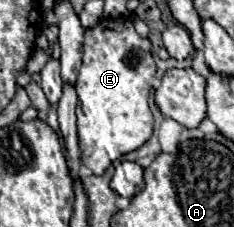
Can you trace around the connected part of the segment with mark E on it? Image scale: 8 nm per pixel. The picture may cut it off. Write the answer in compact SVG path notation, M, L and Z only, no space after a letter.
M102 18L94 28L86 28L84 30L84 48L82 48L82 66L80 66L80 72L78 72L78 80L76 80L76 94L78 94L78 106L76 106L76 116L78 116L78 140L80 140L80 150L82 150L82 164L88 166L96 176L104 174L104 170L114 162L118 160L120 156L140 148L150 136L152 136L152 114L150 114L150 108L148 108L148 96L150 96L150 88L152 88L152 78L156 74L156 64L154 64L154 58L152 58L152 52L150 52L150 40L148 38L142 38L136 30L134 30L134 24L132 20L112 20L112 18Z

